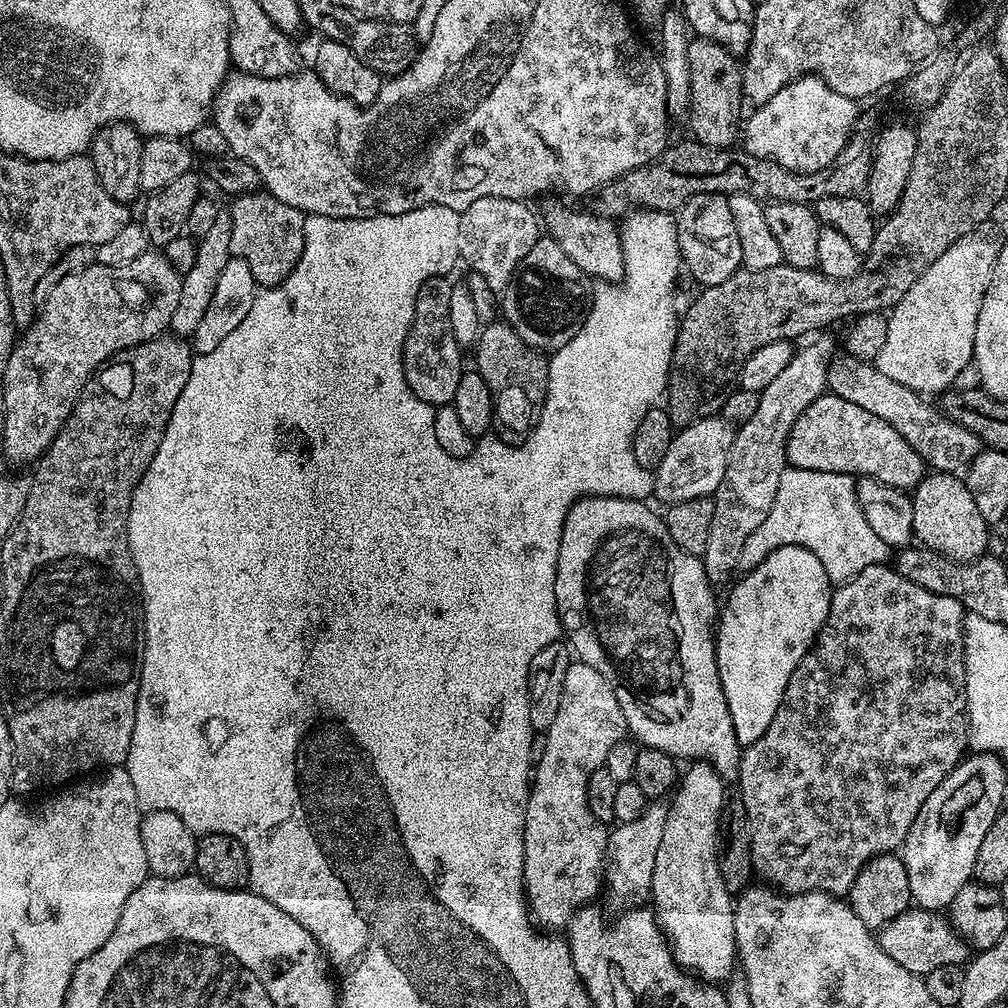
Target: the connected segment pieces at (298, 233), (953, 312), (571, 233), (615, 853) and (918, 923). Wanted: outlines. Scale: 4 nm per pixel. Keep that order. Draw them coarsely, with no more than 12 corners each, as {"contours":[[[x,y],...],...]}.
{"contours":[[[266,190],[231,201],[230,250],[260,288],[304,249],[305,213]],[[958,238],[887,313],[886,378],[951,389],[1006,243]],[[564,204],[542,224],[585,276],[624,279],[620,229]],[[652,802],[608,838],[608,904],[627,910],[652,887],[668,804]],[[927,908],[879,929],[882,950],[921,978],[963,965],[968,944]]]}

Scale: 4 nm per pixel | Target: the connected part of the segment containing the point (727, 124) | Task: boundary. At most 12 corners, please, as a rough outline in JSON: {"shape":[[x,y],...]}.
{"shape":[[689,43],[686,123],[698,143],[731,148],[744,77],[729,48]]}

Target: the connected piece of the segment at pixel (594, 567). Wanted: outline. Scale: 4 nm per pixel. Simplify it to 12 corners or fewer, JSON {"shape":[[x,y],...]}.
{"shape":[[570,506],[554,598],[643,747],[740,771],[703,559]]}

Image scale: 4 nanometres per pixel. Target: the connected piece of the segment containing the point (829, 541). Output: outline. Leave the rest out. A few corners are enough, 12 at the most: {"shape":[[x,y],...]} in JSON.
{"shape":[[785,467],[739,567],[802,546],[836,586],[885,563],[853,477]]}

